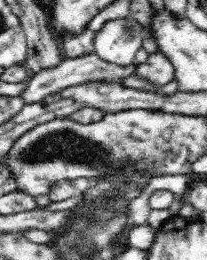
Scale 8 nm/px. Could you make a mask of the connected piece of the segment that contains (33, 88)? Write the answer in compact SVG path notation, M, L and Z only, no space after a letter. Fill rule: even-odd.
M94 53L77 58L65 58L57 68L49 68L49 70L43 70L43 72L35 74L31 80L29 80L27 88L19 94L19 97L25 101L25 104L35 104L43 100L45 96L58 93L60 90L71 86L84 84L88 81L104 81L123 85L123 80L129 78L129 76L137 76L137 64L123 66L106 62Z

